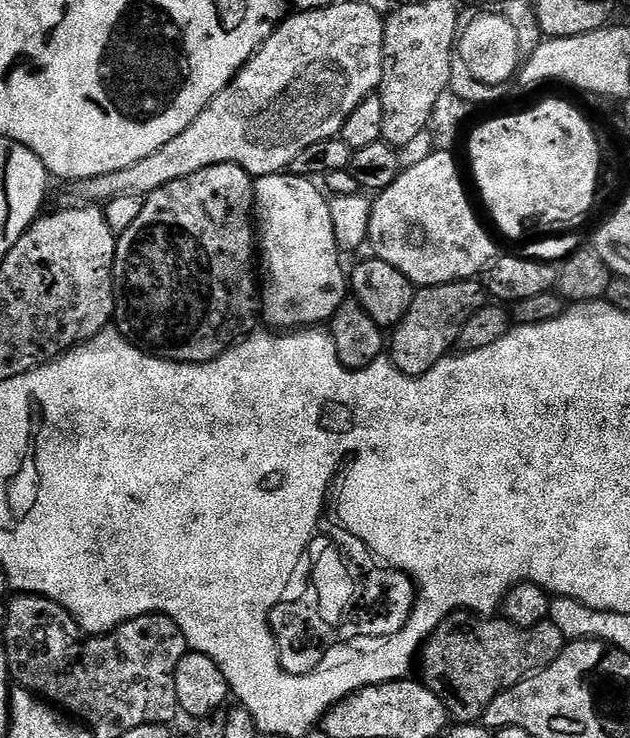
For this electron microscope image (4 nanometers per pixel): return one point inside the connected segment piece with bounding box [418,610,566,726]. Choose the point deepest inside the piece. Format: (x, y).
(468, 660)

